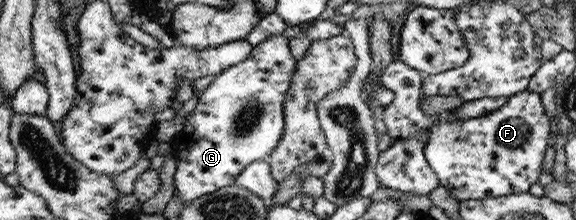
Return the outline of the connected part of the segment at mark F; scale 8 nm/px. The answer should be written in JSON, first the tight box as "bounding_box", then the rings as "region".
{"bounding_box":[423,91,550,201],"region":[[[522,91],[511,95],[500,109],[473,118],[461,118],[452,110],[445,110],[435,117],[433,124],[427,127],[429,132],[423,152],[439,179],[439,185],[459,201],[524,193],[538,181],[540,163],[544,161],[550,141],[550,121],[540,101],[540,94]]]}

